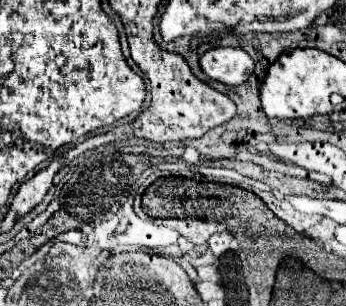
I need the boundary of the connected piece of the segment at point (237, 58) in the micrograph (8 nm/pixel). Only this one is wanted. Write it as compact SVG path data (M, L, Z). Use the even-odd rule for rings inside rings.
M212 48L200 58L200 68L210 80L238 86L252 76L254 60L242 48Z

